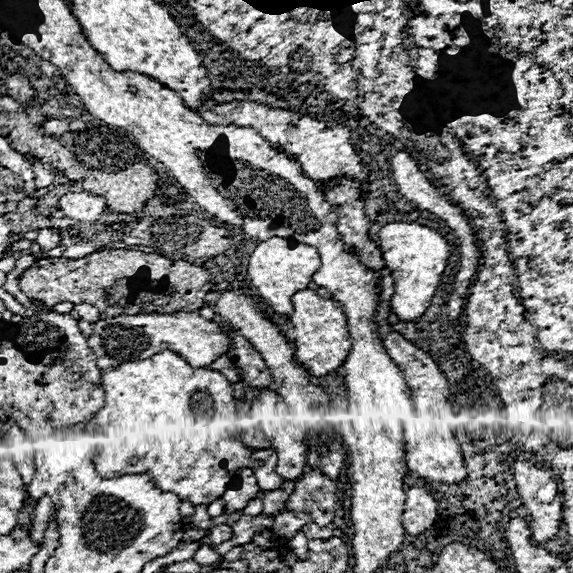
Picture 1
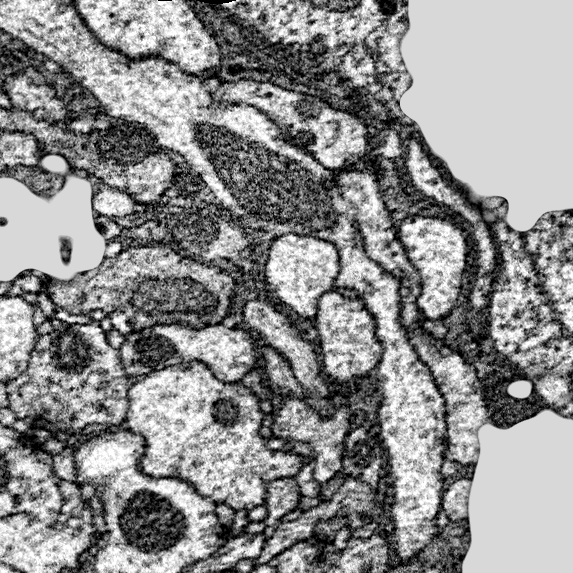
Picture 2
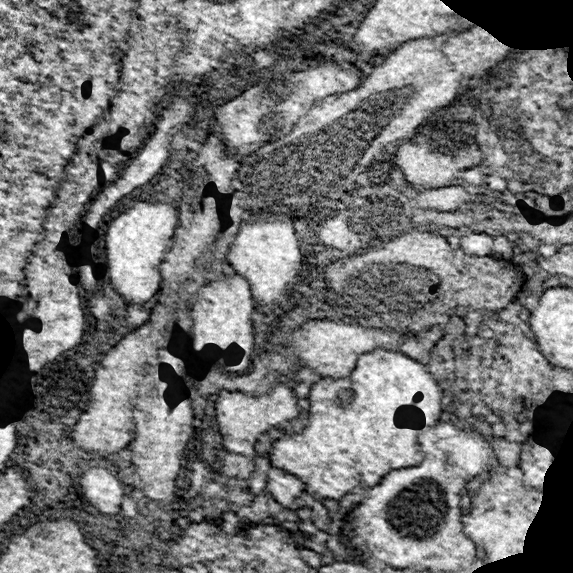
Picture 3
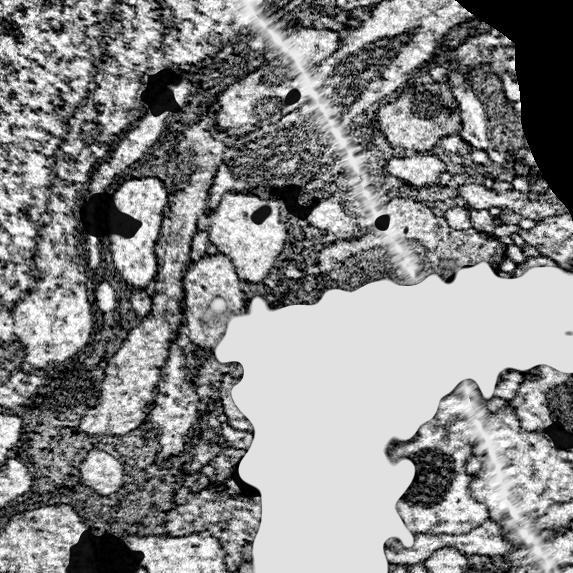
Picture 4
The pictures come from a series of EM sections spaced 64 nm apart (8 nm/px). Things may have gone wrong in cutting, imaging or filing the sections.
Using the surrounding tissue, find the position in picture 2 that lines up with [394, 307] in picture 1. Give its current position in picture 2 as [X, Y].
[423, 309]

